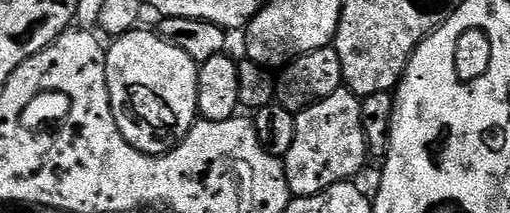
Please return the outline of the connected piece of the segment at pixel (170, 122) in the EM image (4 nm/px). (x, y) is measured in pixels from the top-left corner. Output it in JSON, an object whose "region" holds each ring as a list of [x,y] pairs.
{"region":[[[138,27],[129,33],[124,33],[108,46],[105,55],[105,74],[107,75],[109,106],[123,139],[127,139],[131,147],[150,155],[168,153],[189,134],[189,129],[199,117],[197,111],[198,68],[198,62],[192,61],[187,51],[179,51],[179,47],[171,47],[171,43],[158,37],[156,32],[149,30],[148,33],[145,27]]]}

